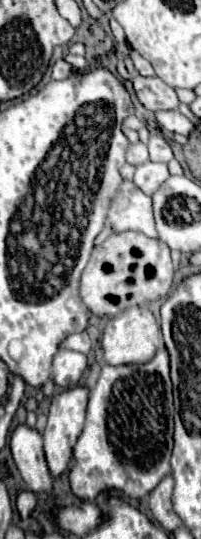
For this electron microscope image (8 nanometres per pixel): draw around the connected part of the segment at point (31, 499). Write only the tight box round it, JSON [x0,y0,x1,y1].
[17,491,35,519]

